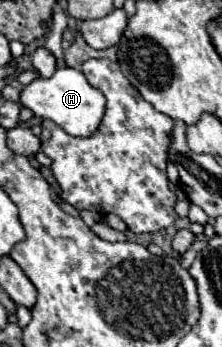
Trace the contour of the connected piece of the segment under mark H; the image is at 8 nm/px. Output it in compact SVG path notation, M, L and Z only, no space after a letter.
M60 67L50 79L36 77L30 85L22 89L20 103L28 109L34 111L36 117L40 119L50 119L56 125L60 125L68 135L74 137L90 137L100 129L104 109L106 109L106 97L92 87L84 73L74 69L74 67Z

